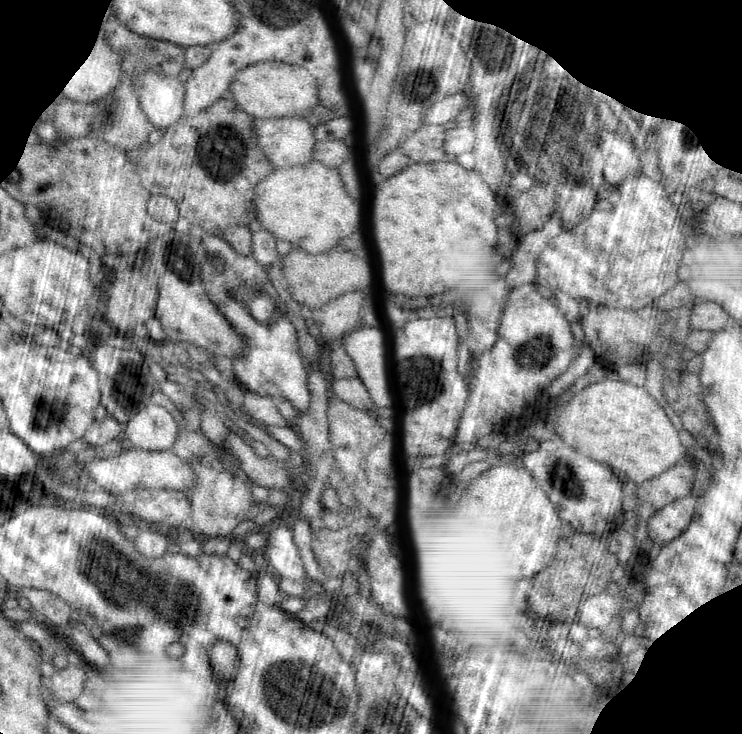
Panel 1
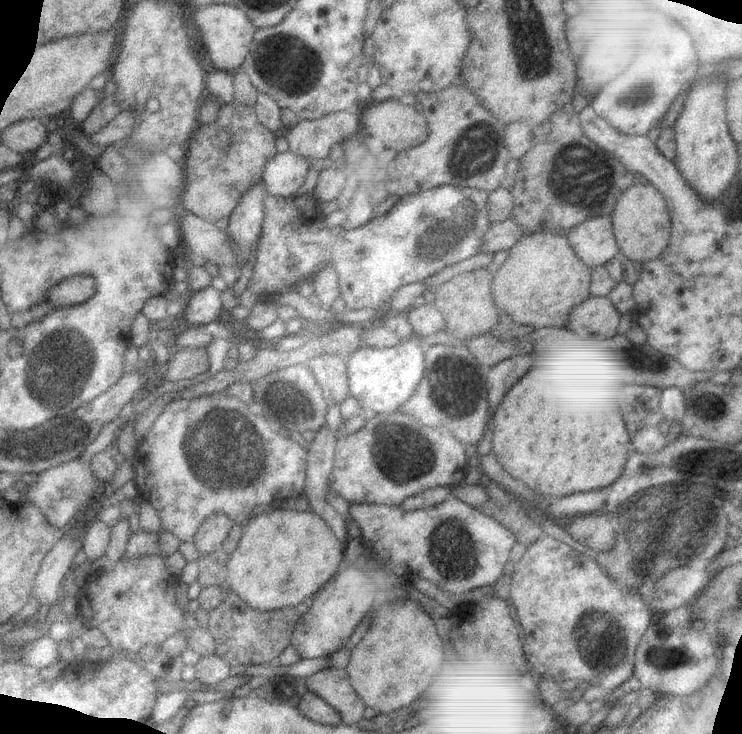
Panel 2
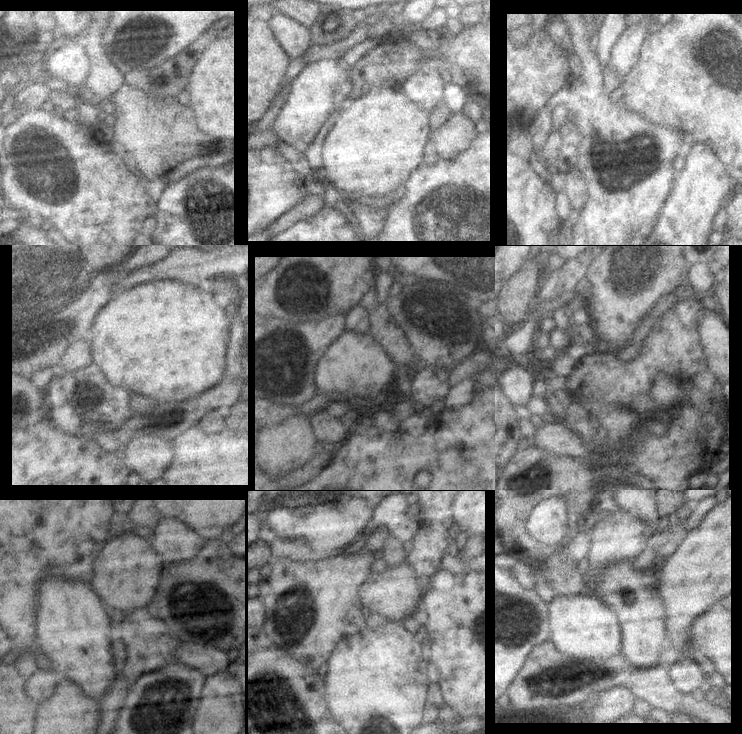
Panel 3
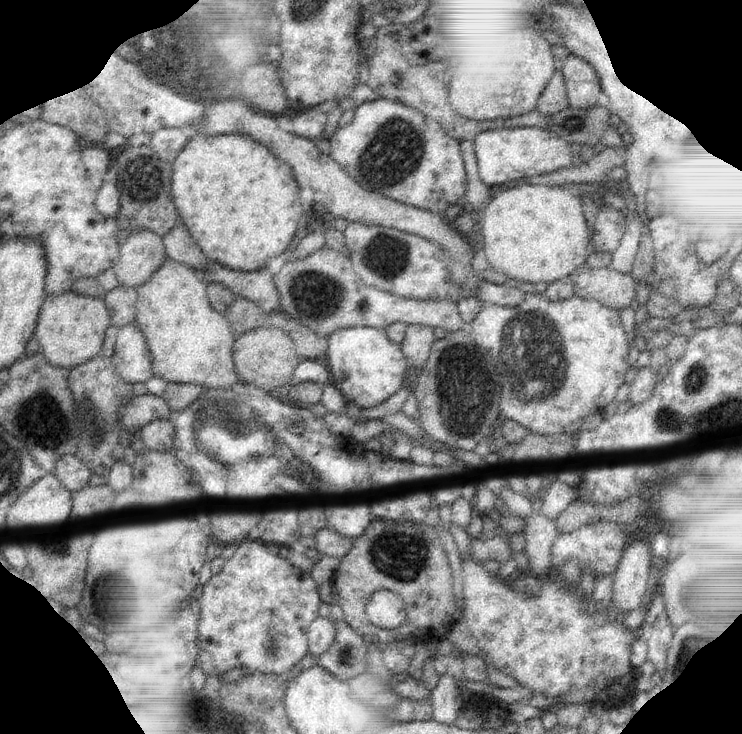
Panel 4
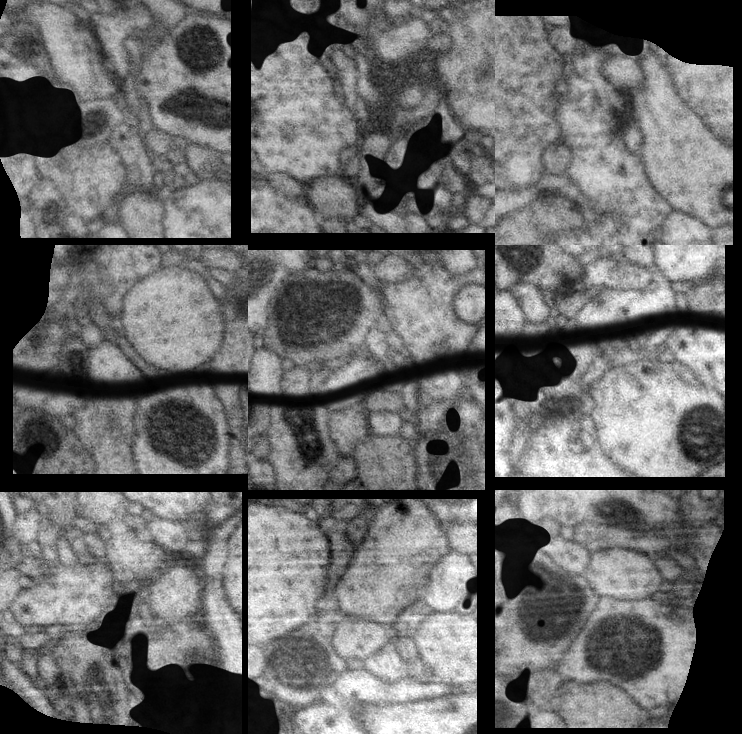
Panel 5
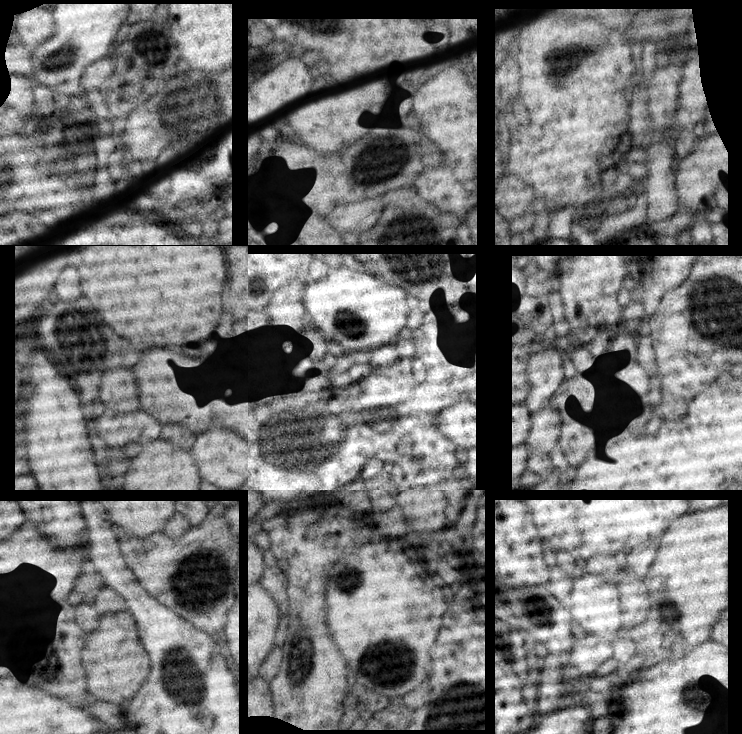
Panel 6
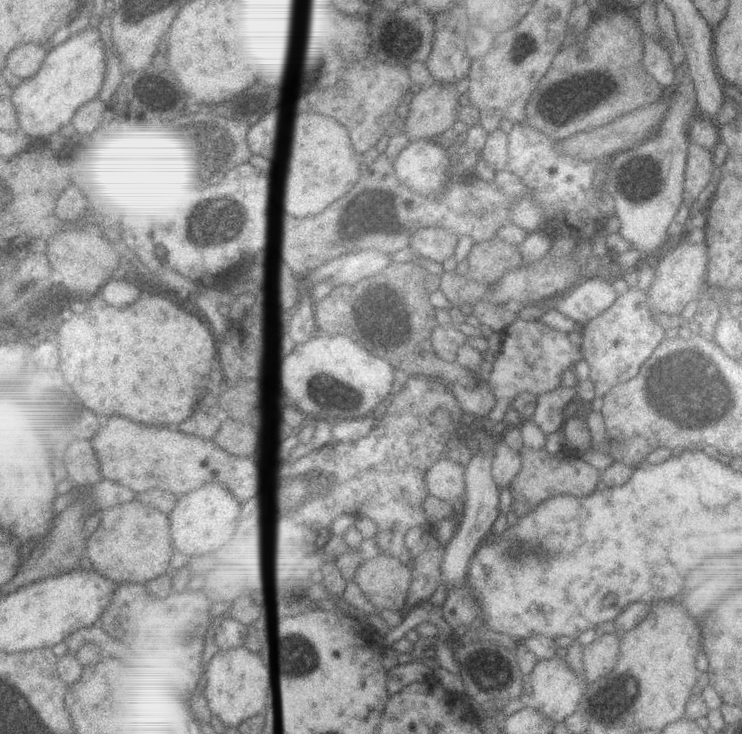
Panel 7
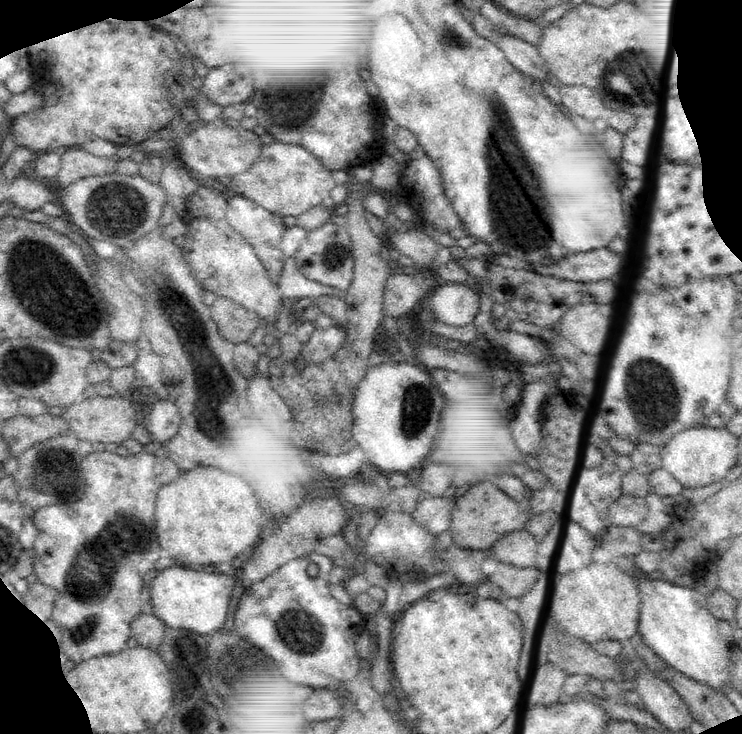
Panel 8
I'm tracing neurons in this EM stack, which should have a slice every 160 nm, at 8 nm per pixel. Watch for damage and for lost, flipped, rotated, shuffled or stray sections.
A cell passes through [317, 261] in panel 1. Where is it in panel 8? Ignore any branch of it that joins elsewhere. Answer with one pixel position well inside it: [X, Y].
[481, 514]

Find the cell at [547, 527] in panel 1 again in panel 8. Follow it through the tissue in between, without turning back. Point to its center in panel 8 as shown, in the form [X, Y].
[206, 517]

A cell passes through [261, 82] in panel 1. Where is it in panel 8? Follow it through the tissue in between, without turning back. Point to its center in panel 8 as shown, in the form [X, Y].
[596, 602]

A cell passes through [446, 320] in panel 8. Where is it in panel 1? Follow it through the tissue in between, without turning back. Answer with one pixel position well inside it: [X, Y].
[152, 429]

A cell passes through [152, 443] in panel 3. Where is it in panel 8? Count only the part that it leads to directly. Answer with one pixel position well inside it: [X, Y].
[542, 686]

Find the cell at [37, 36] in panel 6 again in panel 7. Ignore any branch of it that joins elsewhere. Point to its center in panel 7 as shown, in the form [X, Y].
[24, 61]

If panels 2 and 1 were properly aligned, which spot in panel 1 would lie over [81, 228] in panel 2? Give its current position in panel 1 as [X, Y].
[165, 646]

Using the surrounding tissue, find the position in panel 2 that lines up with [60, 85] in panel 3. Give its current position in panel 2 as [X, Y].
[563, 714]

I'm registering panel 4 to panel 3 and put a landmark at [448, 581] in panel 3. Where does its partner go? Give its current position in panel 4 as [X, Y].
[273, 551]

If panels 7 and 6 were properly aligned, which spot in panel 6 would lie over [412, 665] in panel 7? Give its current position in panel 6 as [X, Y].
[454, 586]

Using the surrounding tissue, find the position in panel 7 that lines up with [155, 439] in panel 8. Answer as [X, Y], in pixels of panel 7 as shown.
[393, 145]

